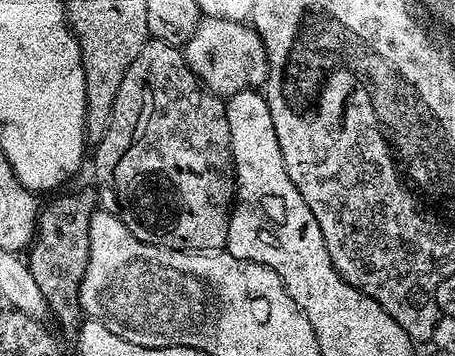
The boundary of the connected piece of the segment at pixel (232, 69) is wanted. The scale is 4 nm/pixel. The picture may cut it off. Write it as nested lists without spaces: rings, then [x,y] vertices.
[[[205,17],[183,47],[185,61],[202,85],[222,99],[234,97],[245,89],[264,86],[269,73],[265,42],[245,21]]]

